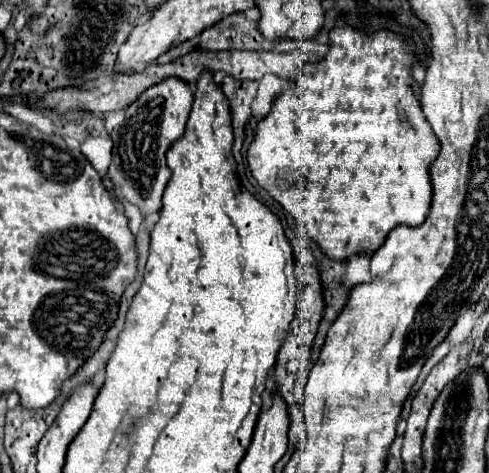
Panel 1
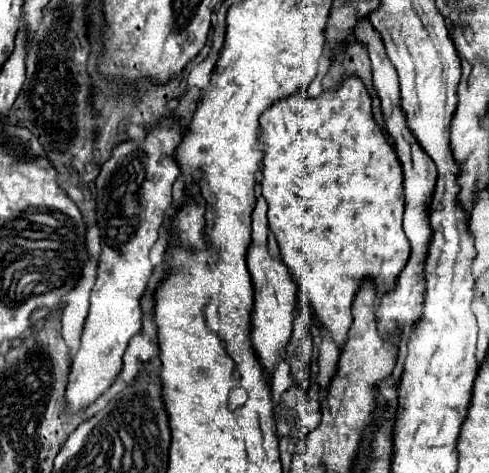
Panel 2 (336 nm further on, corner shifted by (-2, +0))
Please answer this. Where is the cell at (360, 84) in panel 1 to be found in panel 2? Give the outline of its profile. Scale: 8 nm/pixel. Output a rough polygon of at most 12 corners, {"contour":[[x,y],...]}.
{"contour":[[357,76],[261,116],[297,308],[343,346],[409,258],[403,170]]}

